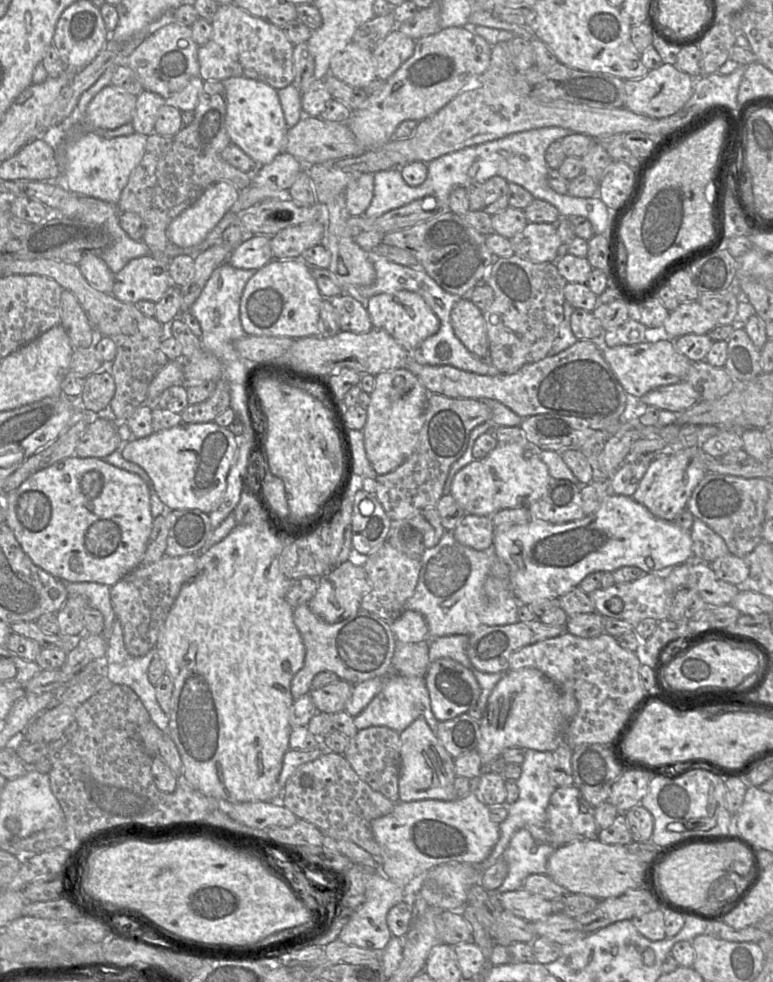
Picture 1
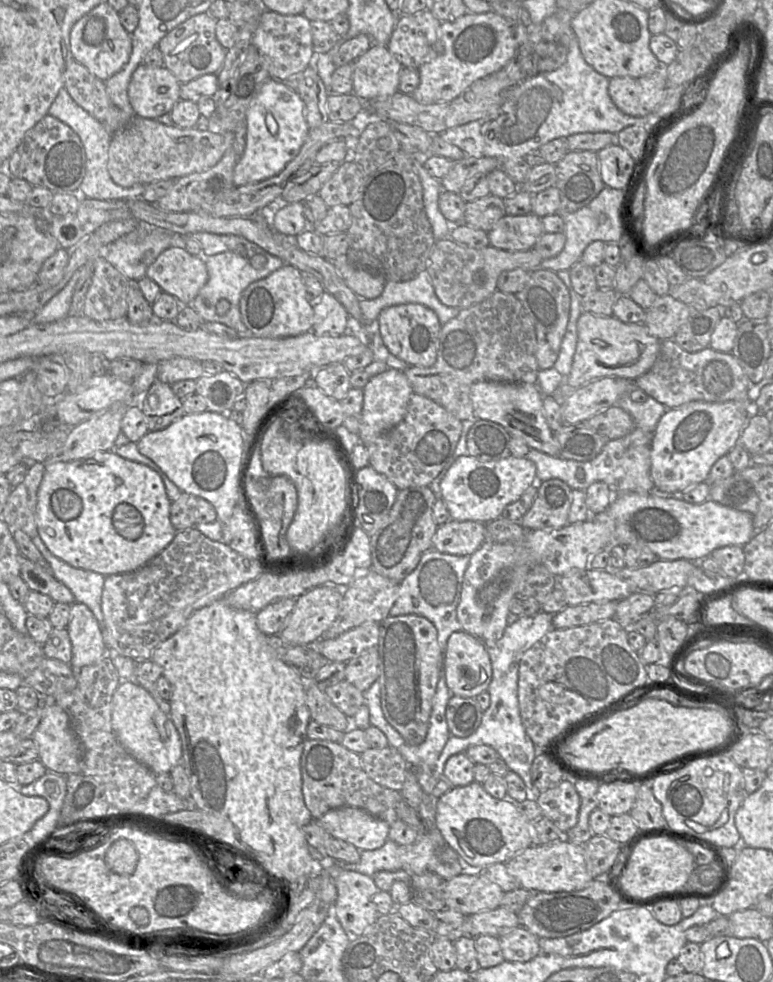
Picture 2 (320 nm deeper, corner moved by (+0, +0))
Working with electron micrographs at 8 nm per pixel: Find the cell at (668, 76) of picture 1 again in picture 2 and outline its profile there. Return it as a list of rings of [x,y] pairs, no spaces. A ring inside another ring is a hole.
[[[664,67],[661,71],[643,77],[615,77],[609,80],[609,95],[614,104],[623,113],[633,117],[643,117],[651,114],[660,104],[668,87],[664,75]]]

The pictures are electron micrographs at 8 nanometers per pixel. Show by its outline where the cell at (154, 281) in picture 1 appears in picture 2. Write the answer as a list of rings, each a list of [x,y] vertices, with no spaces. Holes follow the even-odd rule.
[[[170,247],[148,267],[145,277],[154,281],[162,292],[174,296],[182,305],[191,305],[206,284],[208,273],[203,256],[193,256],[182,247]]]

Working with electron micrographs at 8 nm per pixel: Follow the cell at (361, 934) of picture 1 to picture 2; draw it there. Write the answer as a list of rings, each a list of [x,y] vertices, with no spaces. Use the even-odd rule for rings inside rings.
[[[343,870],[335,877],[337,897],[333,914],[351,938],[362,935],[379,917],[373,896],[379,891],[371,876],[353,870]]]

